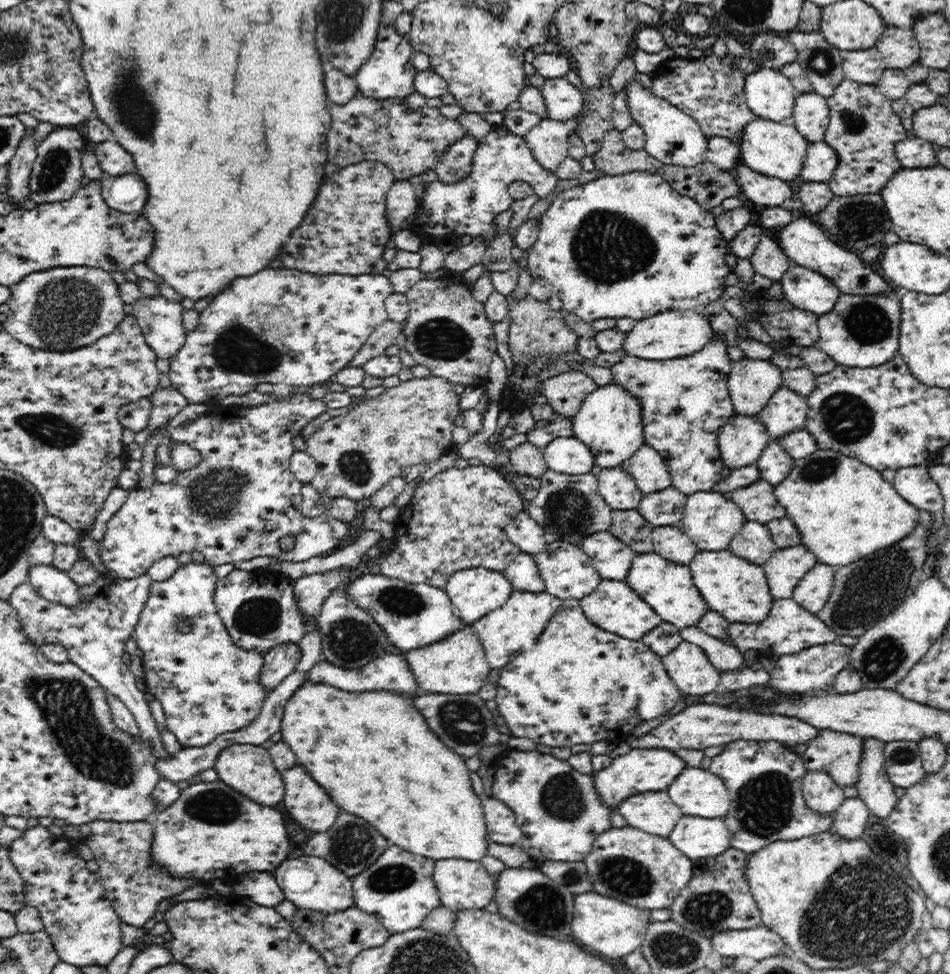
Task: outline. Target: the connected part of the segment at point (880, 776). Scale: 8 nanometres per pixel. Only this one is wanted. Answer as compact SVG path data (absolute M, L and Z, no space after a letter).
M867 738L856 784L858 795L878 818L888 818L899 799L885 769L884 741Z

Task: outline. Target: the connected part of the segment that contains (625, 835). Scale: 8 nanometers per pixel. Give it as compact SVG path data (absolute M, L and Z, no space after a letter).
M632 826L610 828L598 835L592 850L584 858L584 865L592 883L592 891L625 902L639 909L669 908L679 892L692 878L693 861L680 852L670 840L648 834Z

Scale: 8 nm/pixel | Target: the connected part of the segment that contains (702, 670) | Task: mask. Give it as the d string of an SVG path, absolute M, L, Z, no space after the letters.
M683 641L670 655L664 656L662 661L670 679L682 693L702 696L702 694L714 692L718 686L720 672L711 664L704 650L697 644Z

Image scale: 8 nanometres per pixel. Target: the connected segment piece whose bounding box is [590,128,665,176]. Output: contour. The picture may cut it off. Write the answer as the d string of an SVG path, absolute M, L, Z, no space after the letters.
M614 128L605 132L602 146L590 156L596 170L605 176L622 176L630 172L650 172L657 174L665 164L650 156L646 149L632 150L626 146L621 131Z

